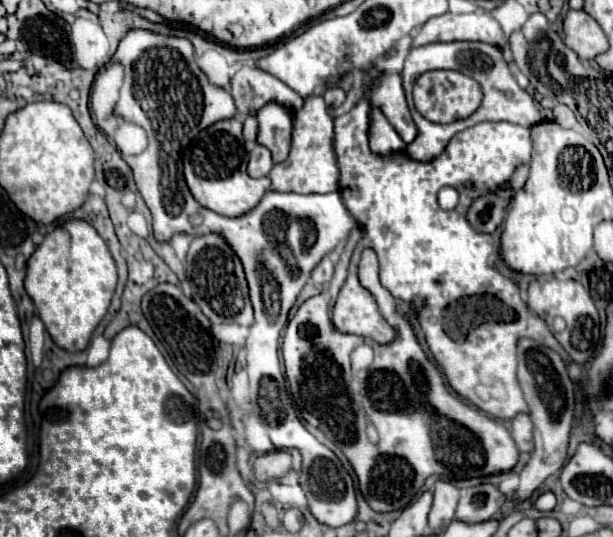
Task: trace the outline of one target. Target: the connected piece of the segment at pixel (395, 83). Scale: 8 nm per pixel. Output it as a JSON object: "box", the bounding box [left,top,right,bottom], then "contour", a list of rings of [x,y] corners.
{"box":[371,76,417,144],"contour":[[[381,76],[379,84],[371,94],[371,106],[379,108],[387,120],[393,124],[401,140],[411,144],[417,136],[417,126],[409,114],[409,106],[405,102],[401,76]]]}

